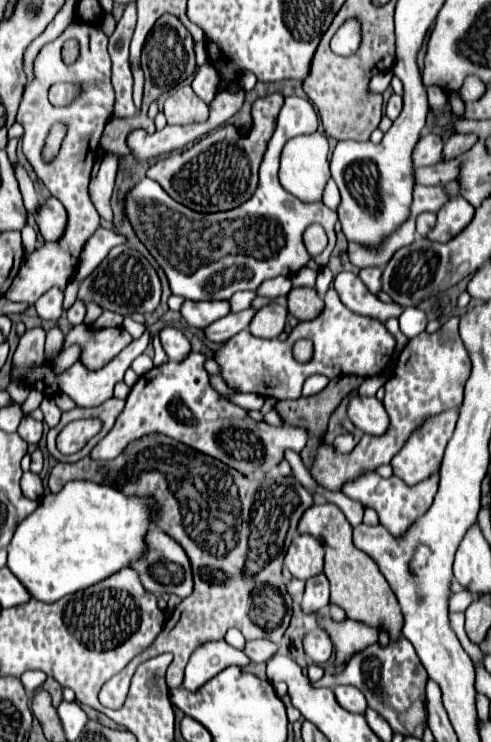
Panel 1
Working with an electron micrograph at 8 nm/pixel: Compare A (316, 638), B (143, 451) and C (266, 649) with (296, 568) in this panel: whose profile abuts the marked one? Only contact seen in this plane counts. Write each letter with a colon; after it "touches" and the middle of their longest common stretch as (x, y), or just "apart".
A: apart
B: touches (285, 551)
C: apart

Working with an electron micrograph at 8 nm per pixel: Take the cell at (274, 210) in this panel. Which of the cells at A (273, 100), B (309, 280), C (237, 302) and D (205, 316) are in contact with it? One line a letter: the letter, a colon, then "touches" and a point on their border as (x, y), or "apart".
A: touches (235, 206)
B: touches (297, 270)
C: touches (241, 291)
D: touches (207, 300)

